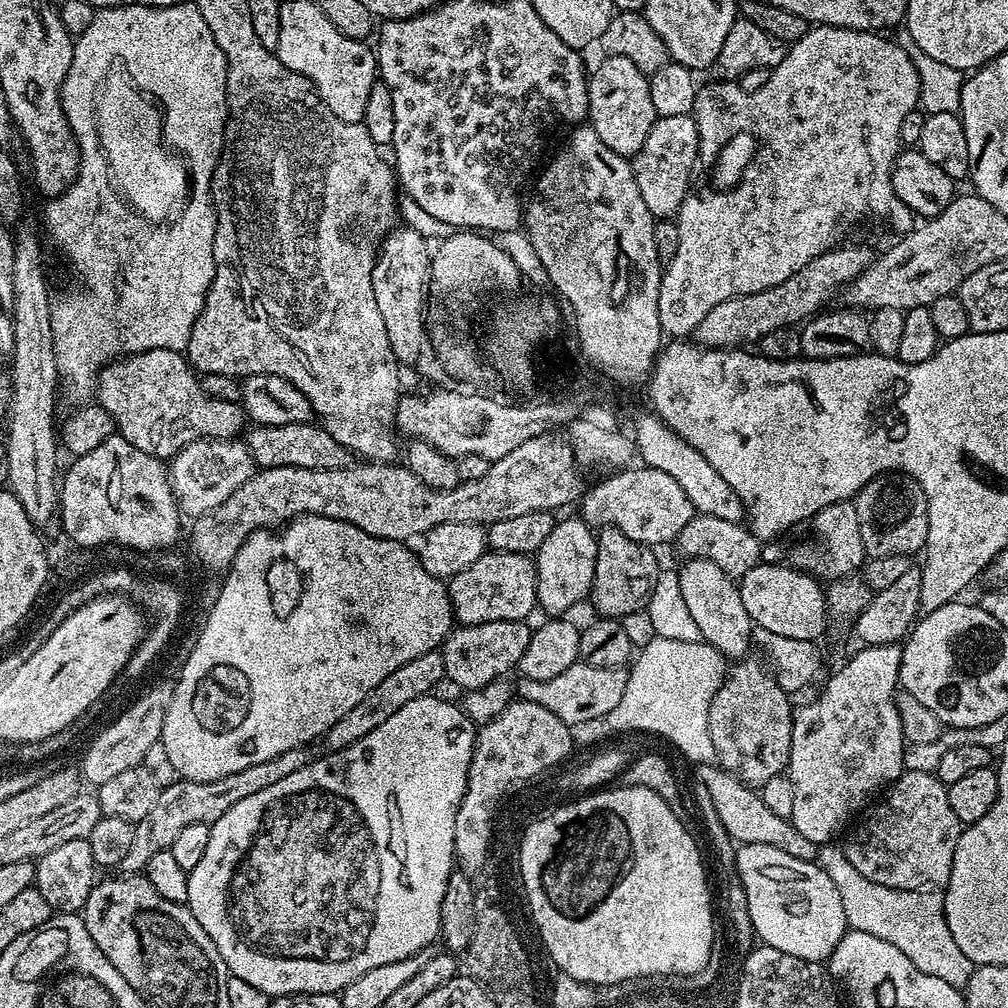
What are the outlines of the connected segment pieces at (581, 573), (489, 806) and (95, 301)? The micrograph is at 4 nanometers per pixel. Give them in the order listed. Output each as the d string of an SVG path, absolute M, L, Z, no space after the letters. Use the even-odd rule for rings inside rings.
M582 518L576 520L561 519L555 526L554 530L550 530L550 535L546 537L546 542L542 542L542 546L534 554L536 561L536 573L538 574L538 594L536 602L539 611L546 613L549 617L560 618L579 602L580 599L587 597L592 590L594 582L594 562L598 562L598 546L596 545L597 533L594 531L593 525L588 524Z
M513 699L498 718L483 725L476 733L476 749L468 772L468 789L464 791L458 814L454 818L454 853L459 871L480 868L488 846L489 817L502 790L518 778L532 776L548 764L563 765L572 752L573 729L539 699Z
M122 2L113 8L97 10L94 22L90 22L82 35L75 37L72 65L60 87L60 101L68 125L78 130L80 169L76 180L61 196L51 197L47 201L50 219L76 220L76 228L68 224L64 232L57 234L56 244L76 267L80 285L65 296L57 295L52 305L52 341L56 347L58 384L72 396L91 397L96 381L100 379L100 371L113 360L136 356L155 348L184 352L188 347L190 330L194 330L194 322L204 308L206 294L216 273L216 211L212 205L212 175L217 160L224 152L224 127L228 125L227 73L226 54L222 54L218 42L214 42L214 34L210 34L206 18L202 18L192 2L178 2L174 6L142 6L138 2ZM124 48L136 48L128 56L127 79L153 101L159 104L160 100L165 145L186 161L190 195L171 222L153 222L147 216L141 216L124 199L114 183L108 159L104 157L104 147L98 138L96 91L105 83L104 75L108 67L115 60L123 58Z

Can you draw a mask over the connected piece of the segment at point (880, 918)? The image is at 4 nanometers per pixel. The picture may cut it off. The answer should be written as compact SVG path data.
M840 846L821 847L818 863L826 874L830 874L834 886L838 886L849 928L866 930L866 934L874 934L874 938L882 938L890 942L890 946L898 946L898 950L902 950L902 954L906 954L906 958L910 958L922 974L934 974L934 978L942 978L942 982L950 982L955 988L963 989L974 965L966 954L962 954L962 950L958 950L958 942L954 942L954 934L950 934L944 913L943 891L919 892L878 886L878 882L862 878L862 874L850 866Z

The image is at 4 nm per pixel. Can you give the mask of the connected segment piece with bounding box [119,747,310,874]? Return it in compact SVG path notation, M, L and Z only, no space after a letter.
M307 747L286 750L286 754L278 754L278 758L270 758L267 762L258 762L258 766L246 766L246 770L238 770L238 774L230 774L226 778L218 778L214 782L194 782L177 778L170 786L161 788L158 794L158 802L154 802L154 807L135 824L134 843L130 845L126 858L122 858L119 871L124 874L143 873L146 862L154 858L154 854L167 852L171 849L174 838L178 838L178 833L185 826L190 826L194 822L202 822L211 825L230 806L237 802L242 802L242 798L250 798L250 794L258 794L262 790L267 790L269 786L274 786L274 782L282 782L282 778L294 774L294 770L302 770L310 759Z

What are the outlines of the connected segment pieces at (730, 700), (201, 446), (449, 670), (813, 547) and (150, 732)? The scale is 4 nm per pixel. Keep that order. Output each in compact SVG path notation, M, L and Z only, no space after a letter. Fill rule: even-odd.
M741 658L727 669L727 675L710 702L709 732L719 767L732 773L743 784L759 786L770 782L770 778L781 775L787 769L792 745L794 704L788 701L791 700L789 693L784 692L773 669L763 659L752 659Z
M239 439L231 440L195 440L178 450L167 465L168 481L172 484L172 493L181 513L185 517L195 518L222 506L242 482L246 482L258 470L256 459L250 454L247 443Z
M503 620L453 627L442 645L445 677L453 680L460 690L481 688L494 679L507 677L530 643L533 629L528 626L522 620Z
M852 500L834 502L818 510L818 514L810 521L810 527L816 535L816 541L813 544L800 544L793 550L791 567L828 582L859 573L863 569L866 553L862 542L862 526L858 526L858 510Z
M160 684L149 692L144 692L113 724L108 724L96 736L96 741L84 752L84 768L82 776L89 785L99 786L102 782L110 782L122 770L130 770L143 765L146 750L158 743L162 734L162 726L166 718L166 710L170 706L173 685Z

